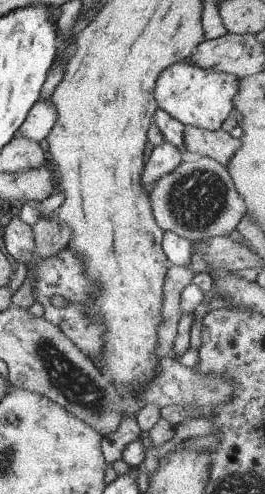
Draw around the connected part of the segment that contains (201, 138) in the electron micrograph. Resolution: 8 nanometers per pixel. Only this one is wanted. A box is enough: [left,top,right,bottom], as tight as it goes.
[183,126,241,166]

